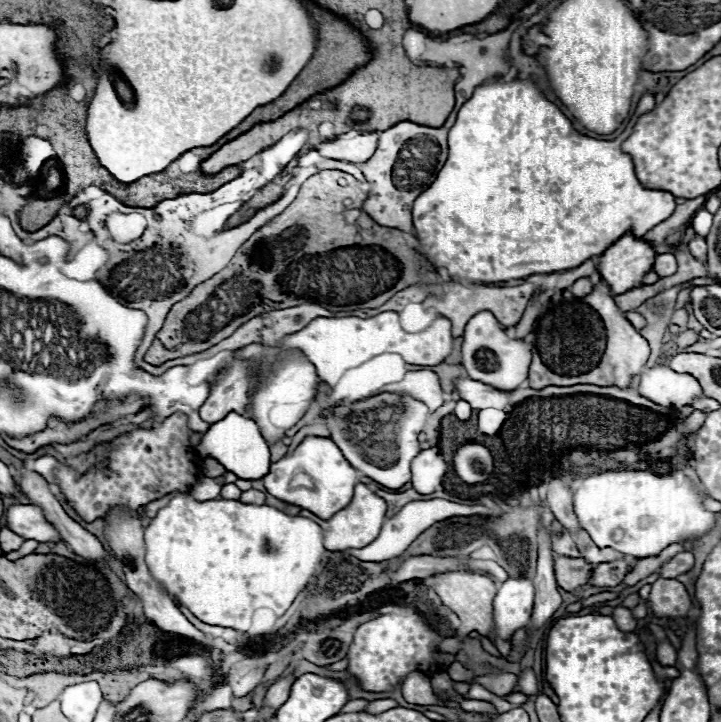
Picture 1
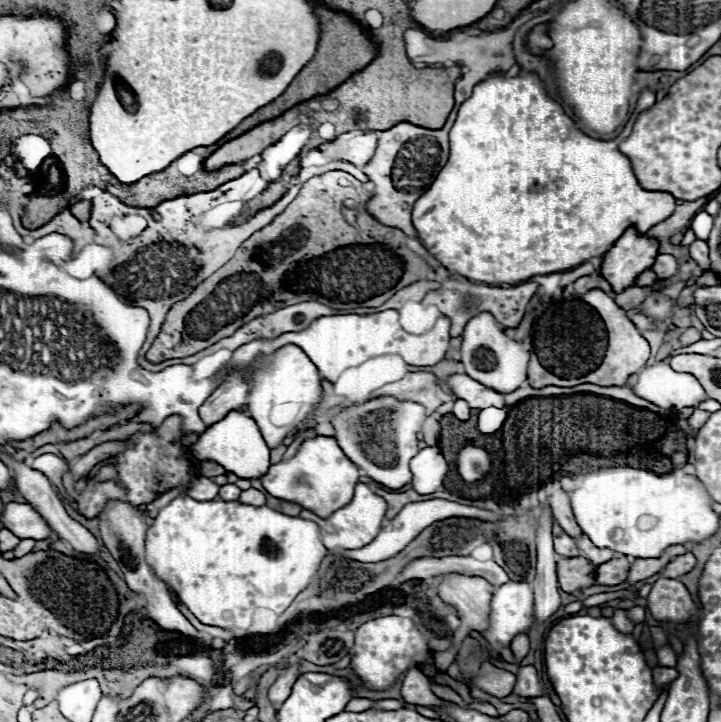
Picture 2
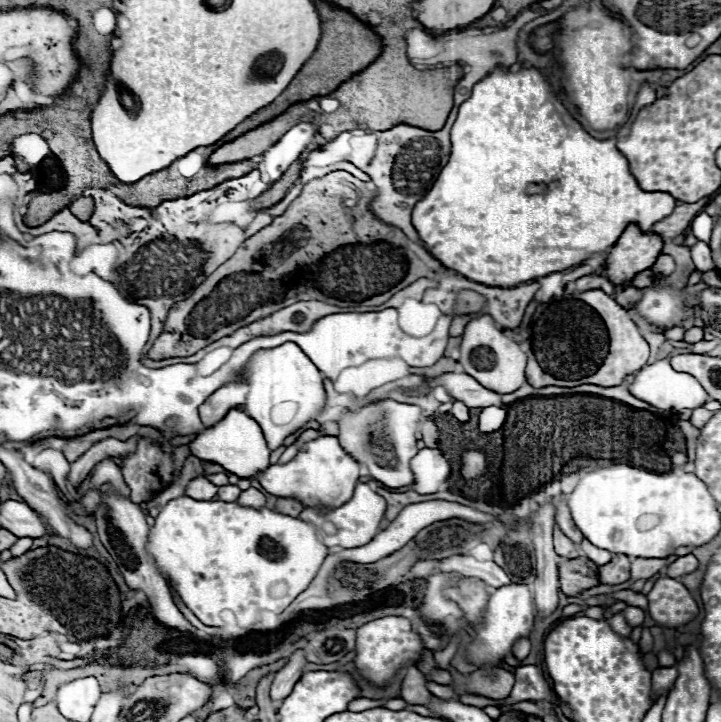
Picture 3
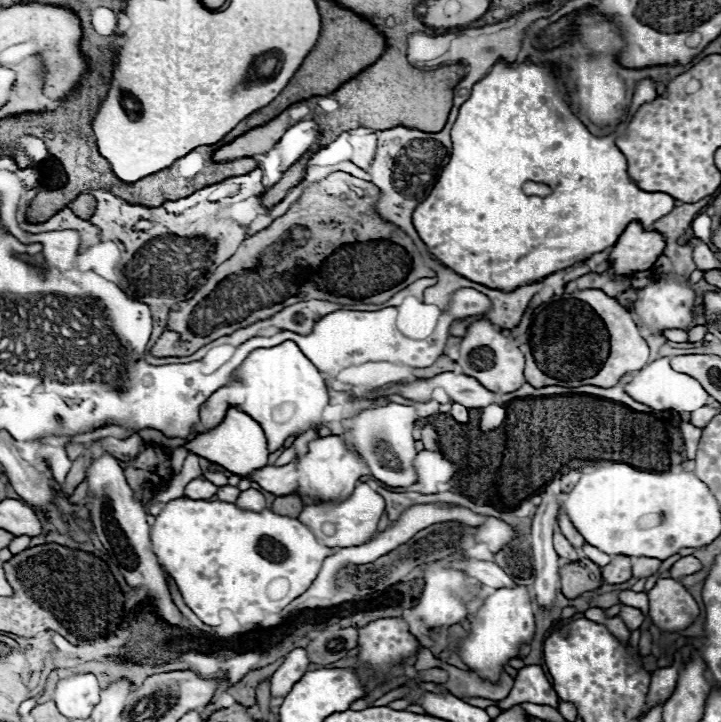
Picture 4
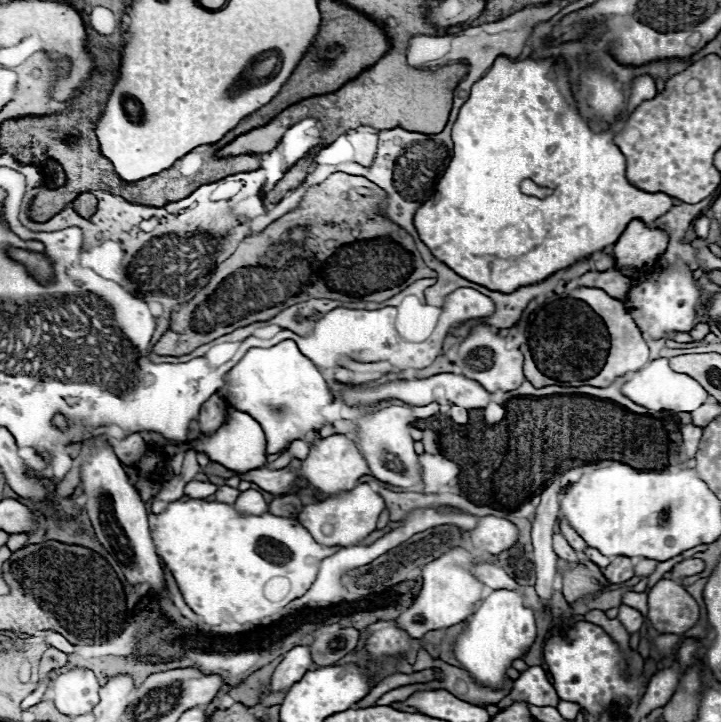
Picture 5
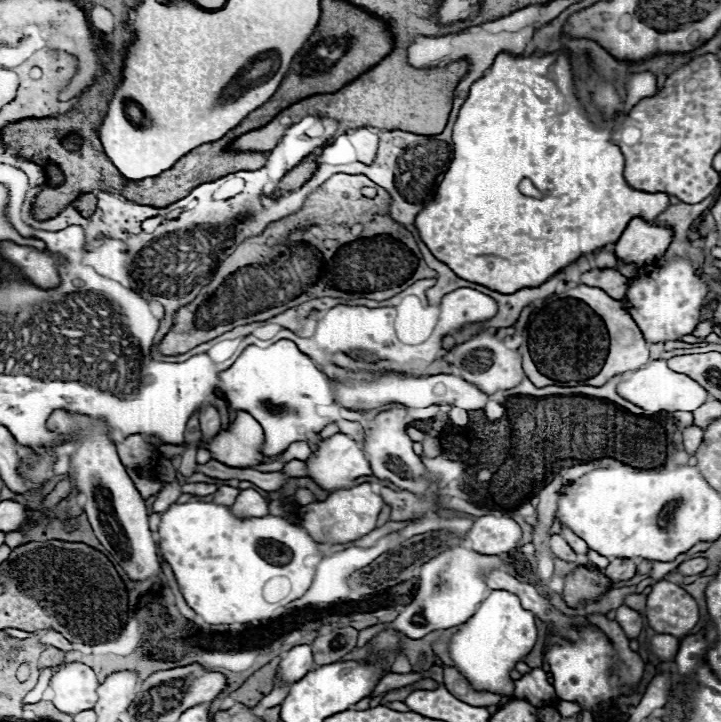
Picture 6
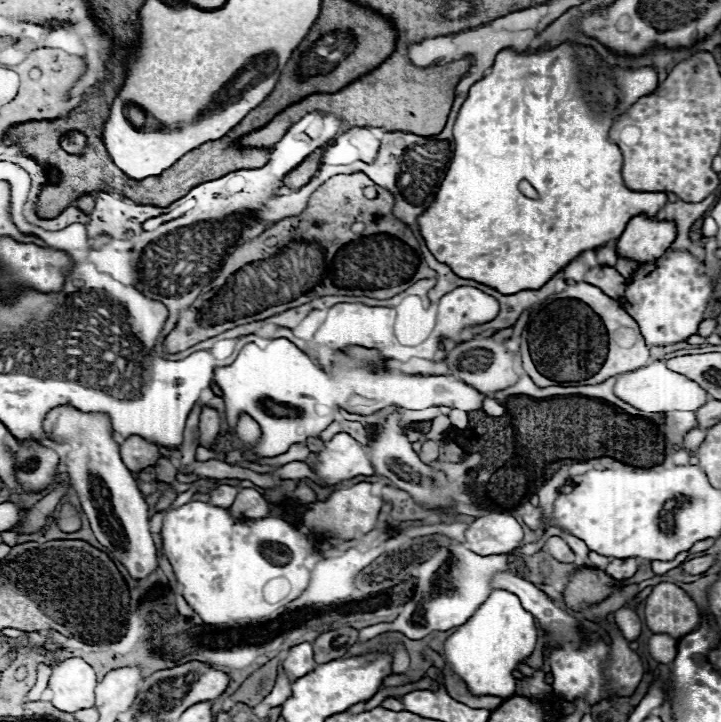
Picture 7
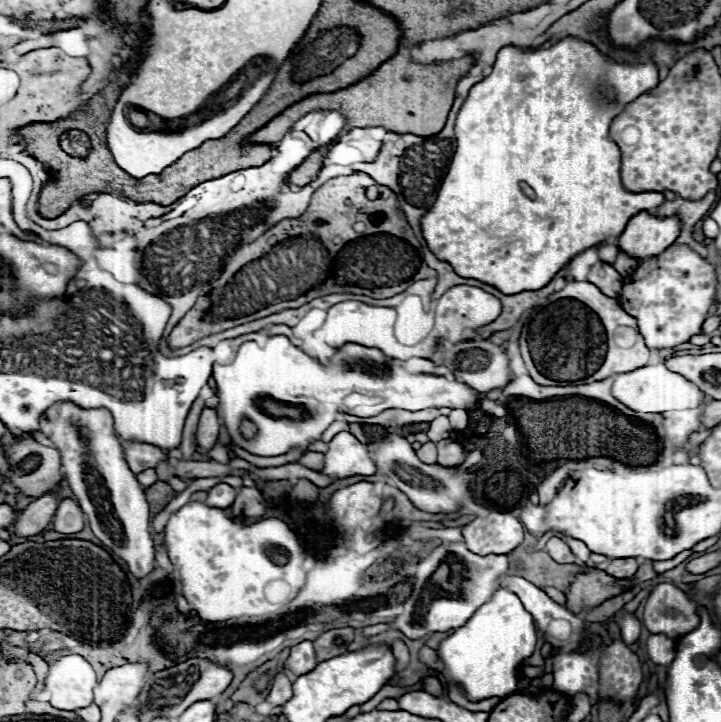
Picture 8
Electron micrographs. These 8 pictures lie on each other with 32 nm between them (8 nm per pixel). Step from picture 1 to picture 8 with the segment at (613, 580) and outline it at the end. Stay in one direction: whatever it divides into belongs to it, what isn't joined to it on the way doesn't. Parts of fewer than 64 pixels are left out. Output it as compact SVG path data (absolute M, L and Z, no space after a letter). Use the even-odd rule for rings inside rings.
M616 558L606 568L606 572L610 572L610 576L614 576L614 578L632 578L636 574L636 570L638 570L636 558Z

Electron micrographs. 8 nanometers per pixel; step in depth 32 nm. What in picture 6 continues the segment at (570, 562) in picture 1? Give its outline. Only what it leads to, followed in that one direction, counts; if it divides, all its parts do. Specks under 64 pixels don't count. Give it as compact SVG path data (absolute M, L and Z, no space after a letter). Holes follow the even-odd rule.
M584 564L574 568L564 578L564 600L570 608L578 606L582 600L596 600L610 588L610 580L594 564Z

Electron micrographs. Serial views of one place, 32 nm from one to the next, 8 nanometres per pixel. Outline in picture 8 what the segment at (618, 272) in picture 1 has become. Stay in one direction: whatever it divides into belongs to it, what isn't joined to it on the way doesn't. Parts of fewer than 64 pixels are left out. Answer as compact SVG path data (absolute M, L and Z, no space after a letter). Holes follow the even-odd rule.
M640 212L630 218L628 226L618 238L620 252L638 258L648 260L652 256L662 254L668 246L676 242L680 234L680 220L676 216L672 218L656 218L648 212Z

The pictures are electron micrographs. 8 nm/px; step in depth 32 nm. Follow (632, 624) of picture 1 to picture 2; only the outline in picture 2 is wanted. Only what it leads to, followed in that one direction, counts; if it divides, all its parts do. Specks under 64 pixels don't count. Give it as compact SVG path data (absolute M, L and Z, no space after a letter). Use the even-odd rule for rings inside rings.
M616 610L612 616L612 622L614 622L616 630L620 630L622 634L630 634L634 630L634 622L628 618L626 610Z

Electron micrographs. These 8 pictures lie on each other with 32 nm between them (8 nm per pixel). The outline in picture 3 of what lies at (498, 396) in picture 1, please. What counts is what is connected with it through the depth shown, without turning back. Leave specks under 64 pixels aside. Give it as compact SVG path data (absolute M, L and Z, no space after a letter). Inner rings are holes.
M444 374L432 380L432 386L442 386L454 400L462 400L468 408L502 406L502 398L478 384L468 374Z

